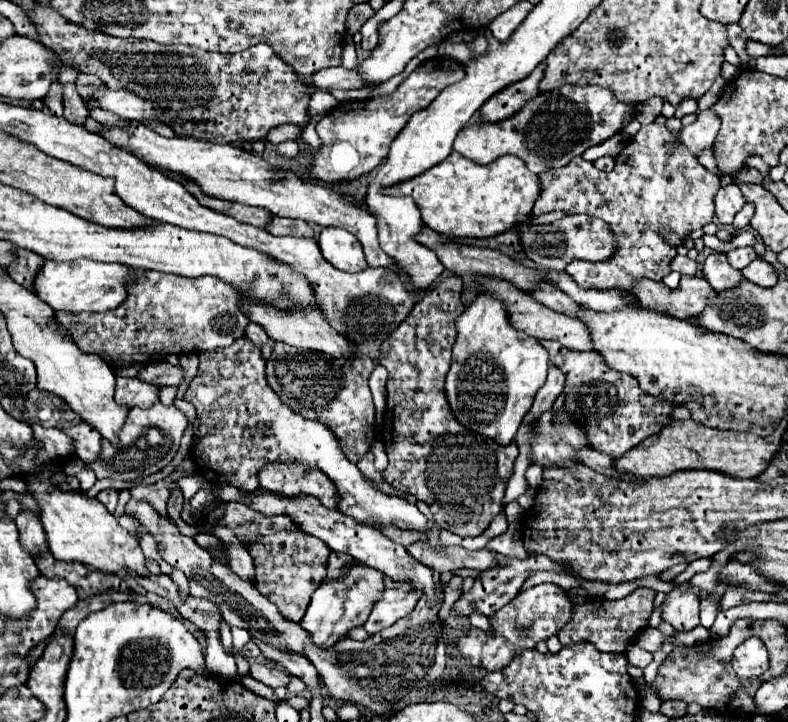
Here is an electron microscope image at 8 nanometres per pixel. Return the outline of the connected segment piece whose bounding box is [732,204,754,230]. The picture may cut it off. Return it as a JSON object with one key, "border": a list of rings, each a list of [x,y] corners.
{"border":[[[746,204],[738,214],[736,214],[736,218],[734,218],[734,222],[732,222],[732,226],[738,230],[738,228],[744,228],[744,226],[748,226],[748,222],[750,222],[750,218],[752,218],[752,214],[754,214],[754,208],[750,206],[750,204]]]}

